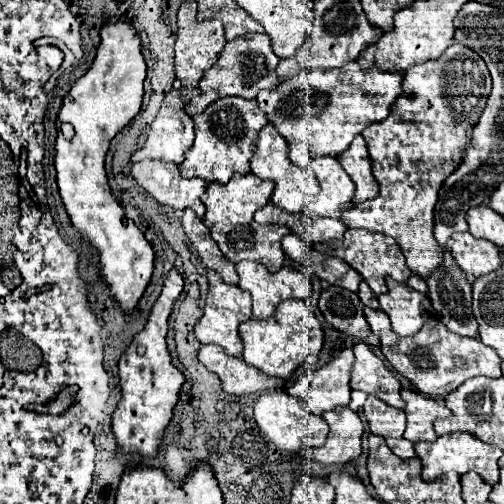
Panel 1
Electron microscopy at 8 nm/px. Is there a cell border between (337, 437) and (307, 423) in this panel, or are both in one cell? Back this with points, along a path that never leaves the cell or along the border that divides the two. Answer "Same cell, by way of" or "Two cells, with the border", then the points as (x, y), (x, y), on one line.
Two cells, with the border (302, 454), (304, 450), (322, 447), (326, 443), (326, 438), (329, 432), (329, 426), (328, 423), (323, 419), (323, 416)

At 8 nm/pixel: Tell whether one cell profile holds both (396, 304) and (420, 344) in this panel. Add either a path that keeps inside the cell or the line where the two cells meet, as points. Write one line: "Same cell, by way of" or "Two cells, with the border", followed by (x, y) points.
Two cells, with the border (379, 309), (382, 309), (389, 316), (392, 330), (396, 332), (398, 336), (415, 336), (424, 327), (424, 324), (428, 320), (430, 320)

